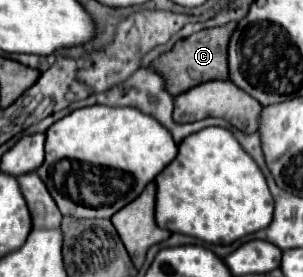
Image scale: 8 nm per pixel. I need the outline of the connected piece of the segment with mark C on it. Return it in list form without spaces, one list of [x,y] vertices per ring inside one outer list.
[[[236,22],[224,24],[220,28],[200,30],[200,32],[192,34],[190,38],[178,40],[170,52],[158,56],[150,66],[158,74],[162,74],[162,78],[166,80],[168,92],[174,96],[178,96],[202,82],[226,80],[228,78],[228,40],[234,30],[236,30]]]

